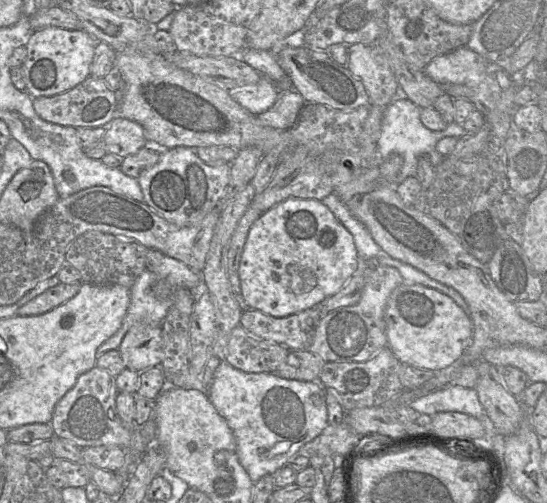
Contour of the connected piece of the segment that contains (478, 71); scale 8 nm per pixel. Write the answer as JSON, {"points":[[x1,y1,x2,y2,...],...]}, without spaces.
{"points":[[466,46,434,58,423,71,438,84,481,81,487,74,494,76,502,90,512,84,511,76,501,67]]}

